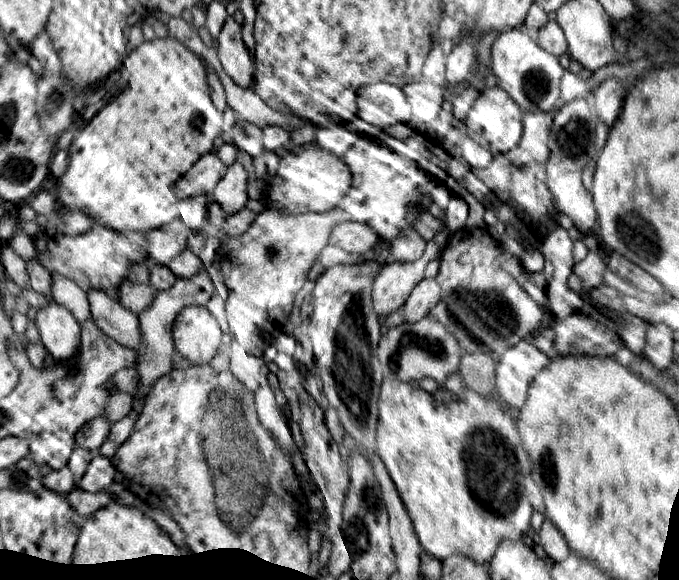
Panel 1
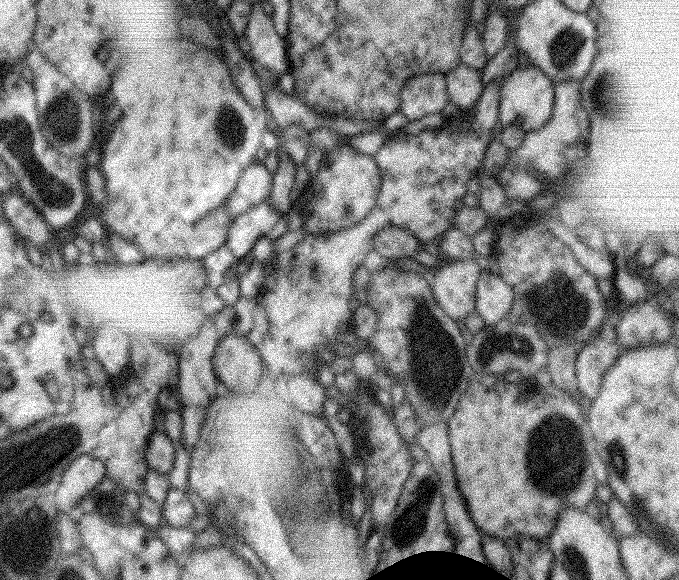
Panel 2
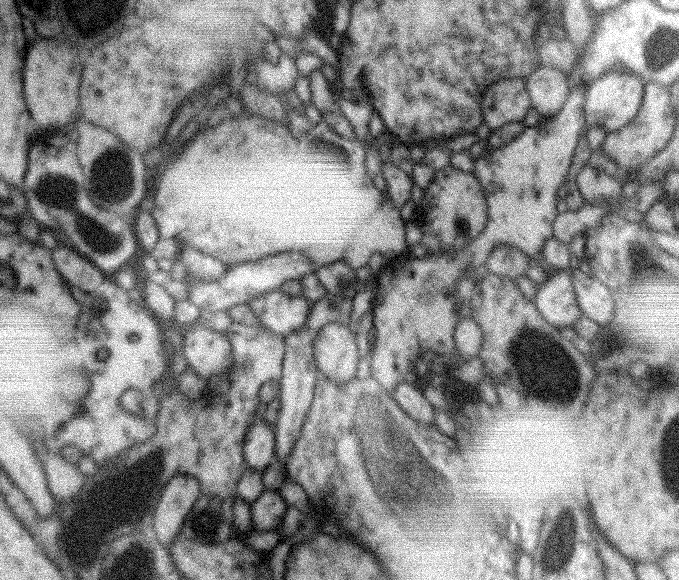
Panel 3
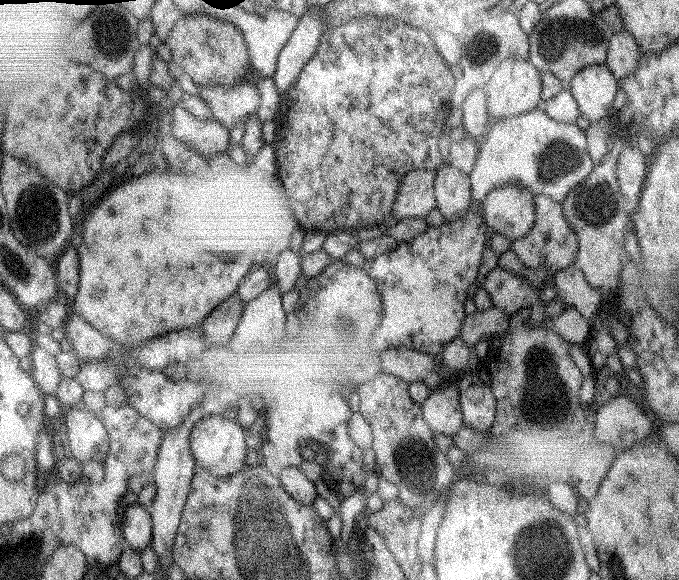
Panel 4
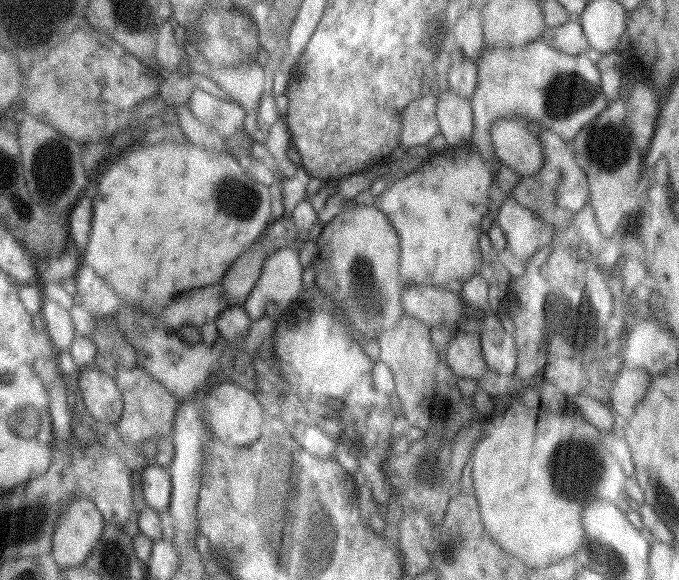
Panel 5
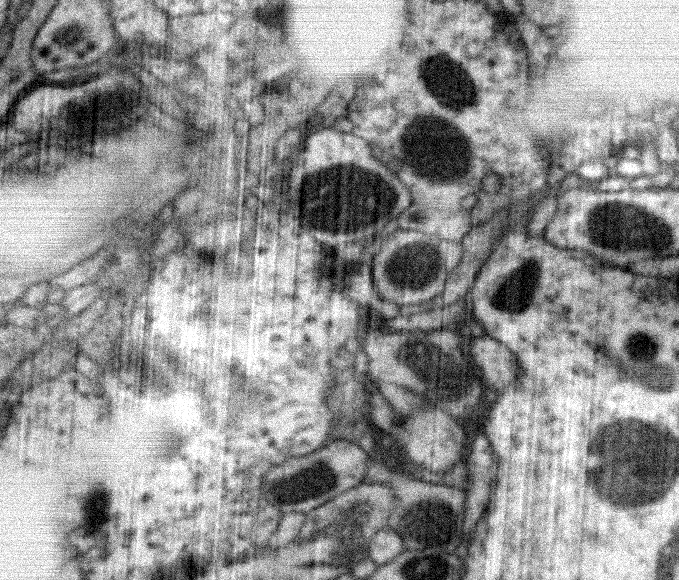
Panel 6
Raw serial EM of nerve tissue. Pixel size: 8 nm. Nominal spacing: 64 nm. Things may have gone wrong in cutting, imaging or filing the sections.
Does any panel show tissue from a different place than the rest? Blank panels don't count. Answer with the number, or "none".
6

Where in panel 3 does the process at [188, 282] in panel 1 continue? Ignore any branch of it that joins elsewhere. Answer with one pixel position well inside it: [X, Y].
[297, 389]

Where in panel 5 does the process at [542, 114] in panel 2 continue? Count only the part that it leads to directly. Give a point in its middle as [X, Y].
[518, 148]

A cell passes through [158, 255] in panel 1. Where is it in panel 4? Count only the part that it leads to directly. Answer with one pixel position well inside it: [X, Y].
[218, 329]

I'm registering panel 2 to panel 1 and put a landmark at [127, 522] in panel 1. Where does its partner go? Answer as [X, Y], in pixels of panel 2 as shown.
[220, 561]

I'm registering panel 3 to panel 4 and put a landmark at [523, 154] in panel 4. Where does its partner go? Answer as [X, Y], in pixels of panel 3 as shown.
[629, 46]

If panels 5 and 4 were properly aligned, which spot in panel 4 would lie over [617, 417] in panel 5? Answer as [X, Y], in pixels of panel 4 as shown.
[581, 500]

